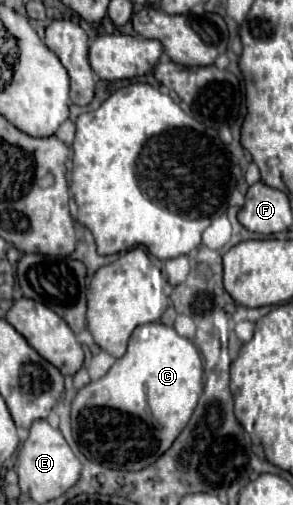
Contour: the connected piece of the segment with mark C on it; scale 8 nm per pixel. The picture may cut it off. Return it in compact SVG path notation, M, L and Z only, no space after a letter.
M161 318L135 328L125 356L115 360L103 378L83 386L73 400L71 428L81 452L91 462L103 464L111 470L143 470L151 466L163 452L169 450L173 440L187 426L203 392L201 378L203 364L191 340L179 336L171 326L161 324Z

